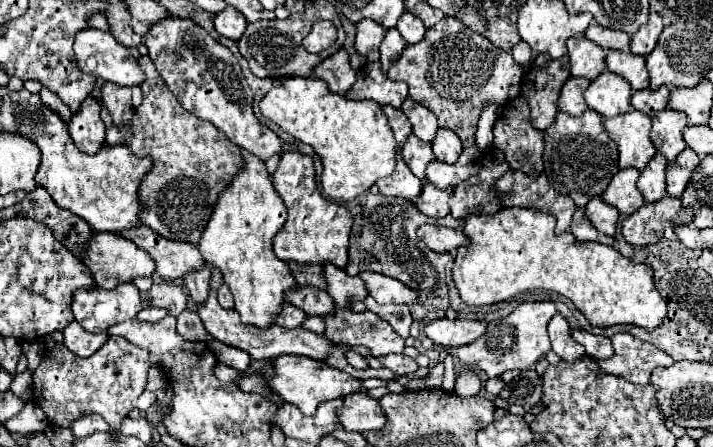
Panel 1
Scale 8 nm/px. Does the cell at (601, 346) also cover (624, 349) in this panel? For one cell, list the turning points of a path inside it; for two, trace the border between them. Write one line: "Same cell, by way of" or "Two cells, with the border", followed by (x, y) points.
Two cells, with the border (597, 361), (611, 358), (611, 356), (613, 356), (614, 348), (611, 339)

